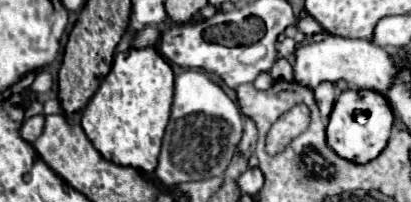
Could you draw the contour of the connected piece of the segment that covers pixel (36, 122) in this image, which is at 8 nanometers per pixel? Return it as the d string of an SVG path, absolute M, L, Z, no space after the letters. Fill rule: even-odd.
M43 114L33 116L33 118L27 118L27 120L23 122L23 126L21 126L19 134L21 134L21 138L23 138L25 142L33 144L33 142L39 138L41 130L43 130Z

